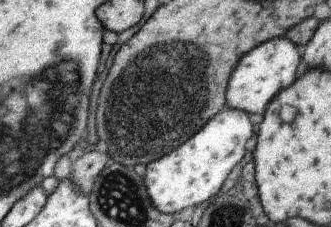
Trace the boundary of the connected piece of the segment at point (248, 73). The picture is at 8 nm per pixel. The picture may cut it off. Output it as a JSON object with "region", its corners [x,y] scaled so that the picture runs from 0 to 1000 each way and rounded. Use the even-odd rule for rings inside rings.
{"region":[[[846,159],[776,198],[731,251],[722,291],[701,308],[689,357],[683,471],[792,507],[810,454],[840,419],[840,401],[876,383],[894,348],[894,313],[906,286],[906,225],[894,203],[870,167]]]}

